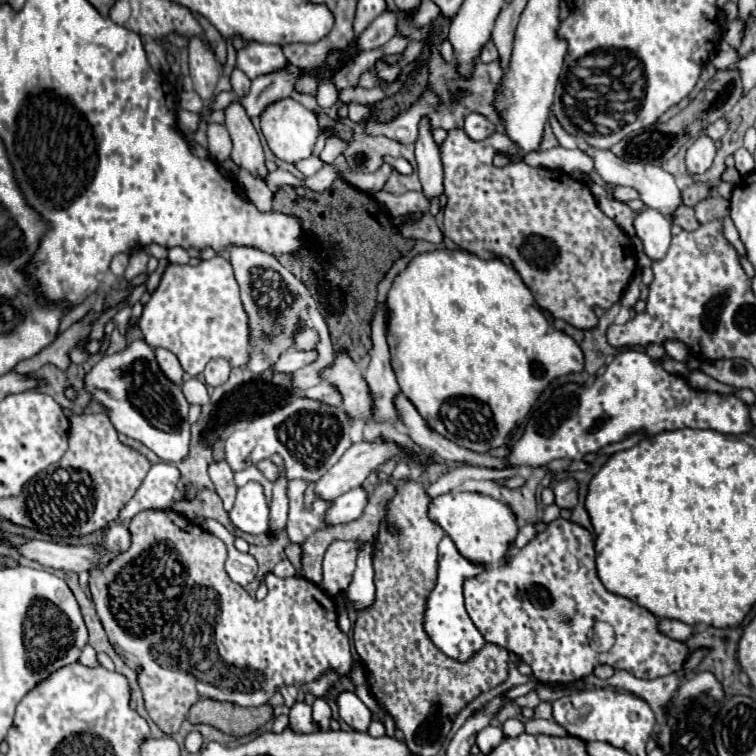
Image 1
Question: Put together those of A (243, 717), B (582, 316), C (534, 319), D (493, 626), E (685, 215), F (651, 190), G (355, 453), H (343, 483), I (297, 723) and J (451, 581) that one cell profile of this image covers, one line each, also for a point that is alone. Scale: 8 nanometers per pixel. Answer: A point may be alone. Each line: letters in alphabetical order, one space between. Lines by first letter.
A
B
C
D
E
F
G H
I
J

